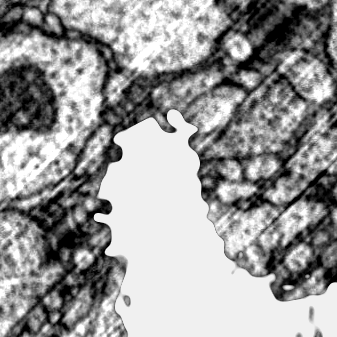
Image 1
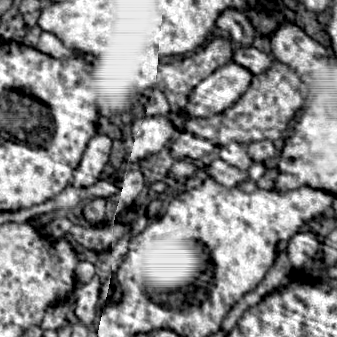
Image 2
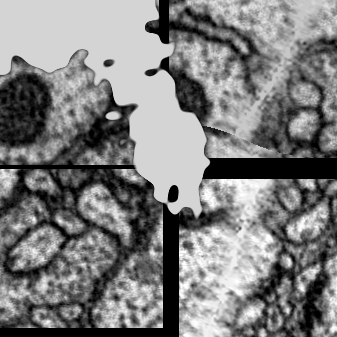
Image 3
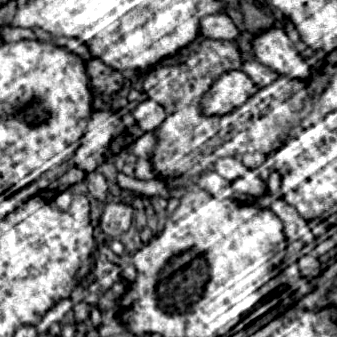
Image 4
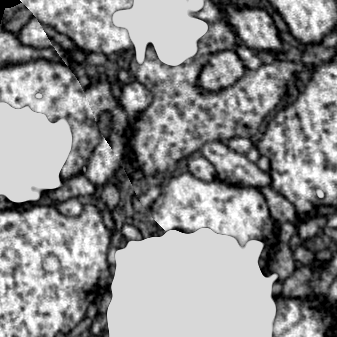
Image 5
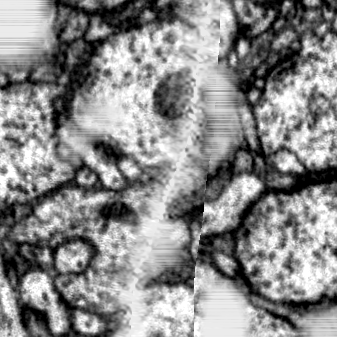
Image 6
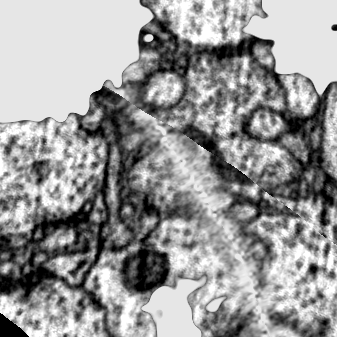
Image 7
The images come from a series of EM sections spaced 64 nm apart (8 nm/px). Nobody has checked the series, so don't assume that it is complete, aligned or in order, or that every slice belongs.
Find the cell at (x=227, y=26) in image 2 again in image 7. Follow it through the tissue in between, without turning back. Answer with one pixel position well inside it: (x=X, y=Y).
(x=264, y=54)

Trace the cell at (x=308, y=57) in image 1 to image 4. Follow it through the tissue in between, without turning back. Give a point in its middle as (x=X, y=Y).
(x=273, y=47)

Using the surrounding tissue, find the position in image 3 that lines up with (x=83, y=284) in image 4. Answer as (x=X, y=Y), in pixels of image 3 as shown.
(x=277, y=290)

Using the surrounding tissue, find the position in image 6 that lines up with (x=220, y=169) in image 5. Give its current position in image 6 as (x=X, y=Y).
(x=110, y=158)

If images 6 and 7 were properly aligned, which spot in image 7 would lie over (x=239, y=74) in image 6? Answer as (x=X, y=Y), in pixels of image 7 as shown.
(x=100, y=225)

